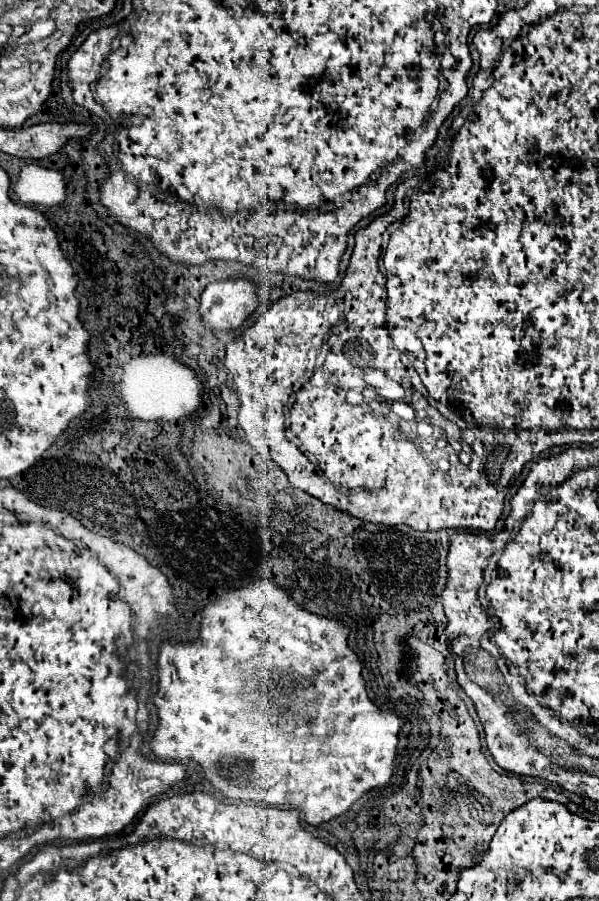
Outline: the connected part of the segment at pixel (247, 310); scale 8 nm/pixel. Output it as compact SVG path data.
M247 278L209 284L201 294L201 318L213 330L235 330L259 306L259 286Z

